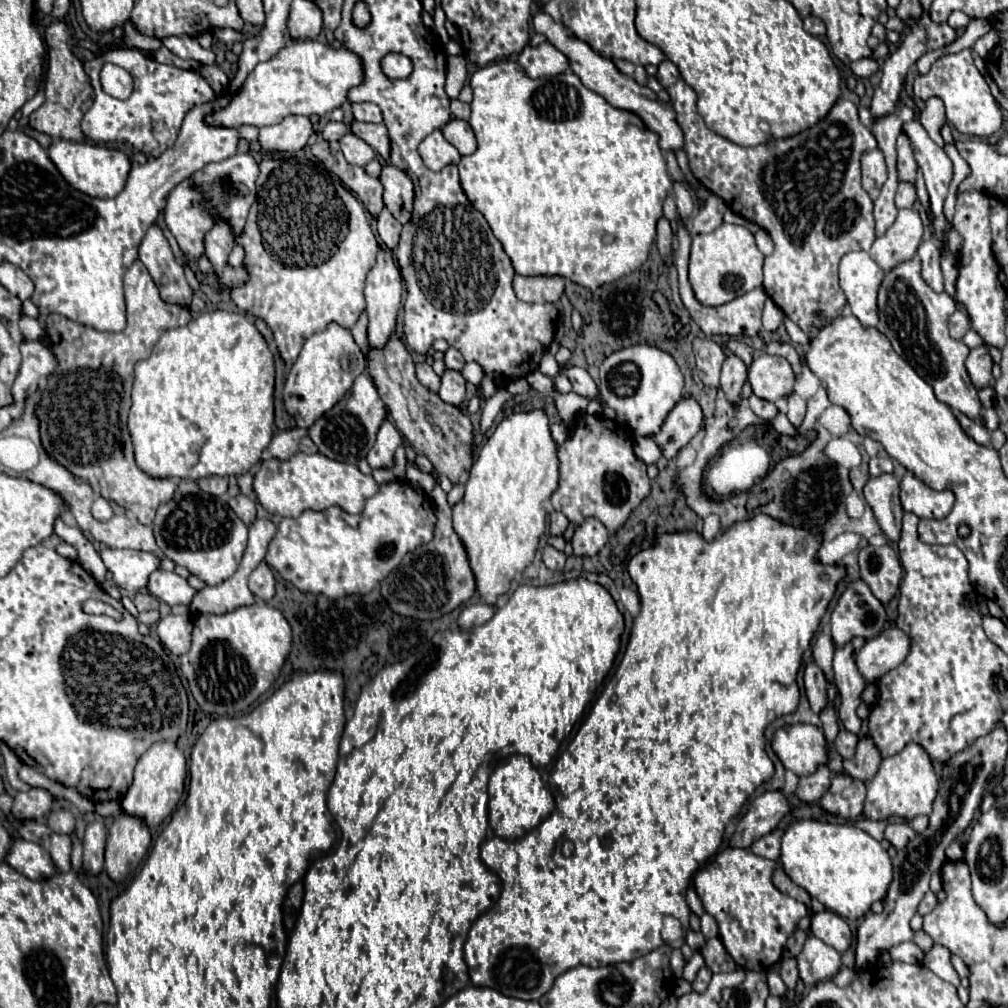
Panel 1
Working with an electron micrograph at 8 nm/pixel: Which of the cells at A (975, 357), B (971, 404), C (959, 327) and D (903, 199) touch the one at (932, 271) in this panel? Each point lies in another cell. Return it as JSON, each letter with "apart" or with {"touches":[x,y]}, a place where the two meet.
{"A":"apart","B":{"touches":[924,279]},"C":"apart","D":"apart"}

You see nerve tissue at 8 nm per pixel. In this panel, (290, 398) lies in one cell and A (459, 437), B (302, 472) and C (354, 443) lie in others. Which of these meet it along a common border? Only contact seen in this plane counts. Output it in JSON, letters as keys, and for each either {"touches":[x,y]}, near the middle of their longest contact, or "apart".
{"A":{"touches":[366,362]},"B":"apart","C":{"touches":[337,402]}}

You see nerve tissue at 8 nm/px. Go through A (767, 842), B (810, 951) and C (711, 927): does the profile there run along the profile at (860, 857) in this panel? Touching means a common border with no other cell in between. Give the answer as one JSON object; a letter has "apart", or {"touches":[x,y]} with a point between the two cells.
{"A":{"touches":[780,844]},"B":"apart","C":"apart"}

